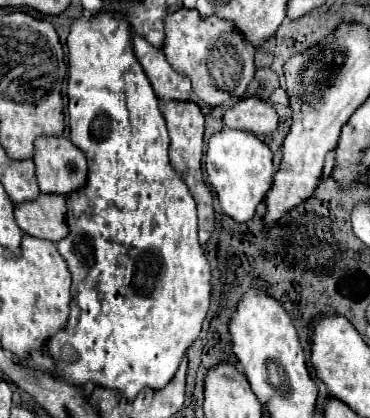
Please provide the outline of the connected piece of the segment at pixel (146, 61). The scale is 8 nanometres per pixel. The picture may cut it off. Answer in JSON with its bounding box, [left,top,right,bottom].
[132,35,190,101]

